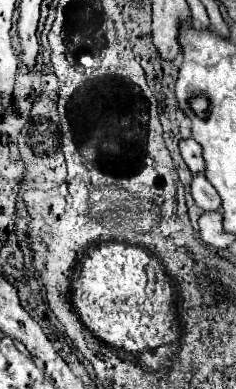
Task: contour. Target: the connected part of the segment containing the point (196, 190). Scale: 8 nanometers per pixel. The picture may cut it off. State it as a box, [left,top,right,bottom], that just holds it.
[192,174,220,212]

